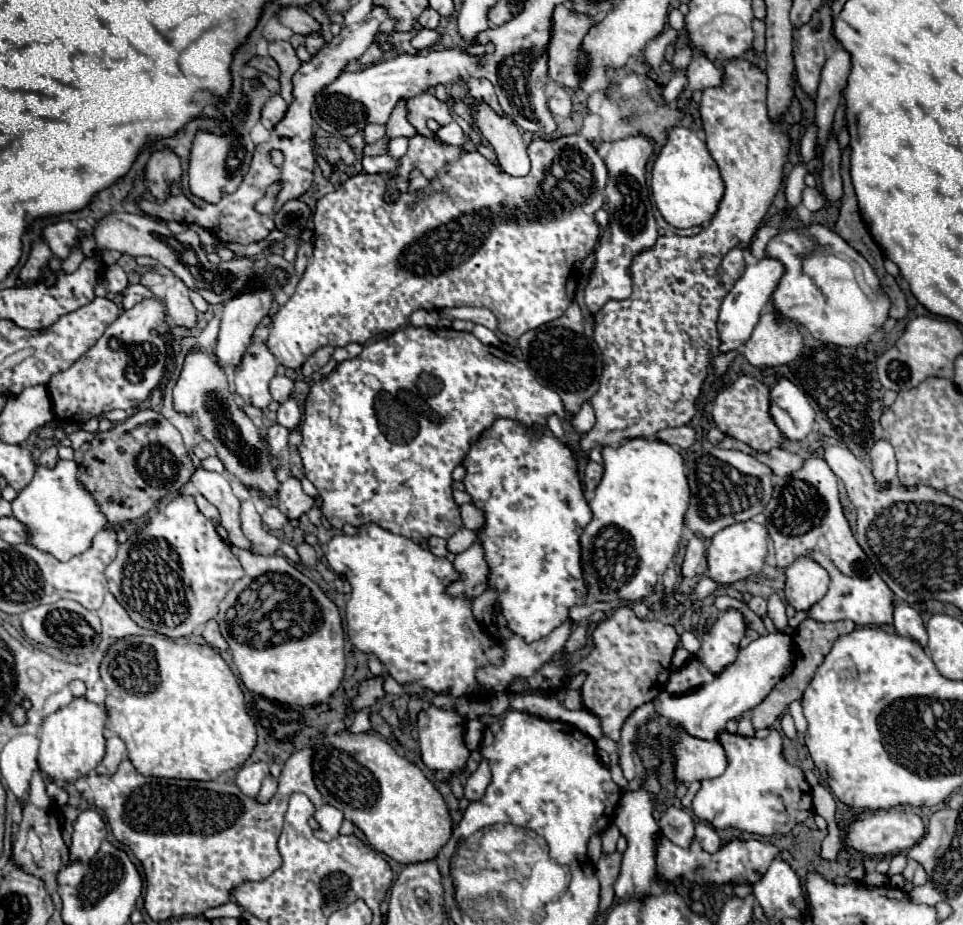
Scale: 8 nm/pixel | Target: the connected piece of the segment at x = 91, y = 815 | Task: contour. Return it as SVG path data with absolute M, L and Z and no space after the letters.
M98 808L82 810L74 822L70 858L80 862L90 860L98 852L102 840L106 838L106 832L106 822Z

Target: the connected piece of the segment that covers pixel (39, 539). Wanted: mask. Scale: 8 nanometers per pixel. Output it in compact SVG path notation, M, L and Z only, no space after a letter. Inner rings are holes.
M58 460L54 468L38 466L32 482L18 492L18 498L12 502L14 518L26 524L30 532L30 544L54 554L58 560L70 560L72 556L86 552L92 538L108 526L106 518L98 512L94 498L78 484L76 470L78 466L74 460Z

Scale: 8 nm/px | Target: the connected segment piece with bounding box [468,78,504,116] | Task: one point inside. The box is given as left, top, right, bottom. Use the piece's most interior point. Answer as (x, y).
(480, 88)

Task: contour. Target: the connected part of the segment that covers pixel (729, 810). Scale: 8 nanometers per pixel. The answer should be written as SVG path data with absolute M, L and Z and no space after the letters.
M770 730L766 738L744 738L722 732L718 738L728 756L728 768L722 776L704 780L698 796L692 800L692 812L716 830L736 828L758 836L788 834L796 824L814 814L810 786L800 768L790 766L782 756L782 734Z

